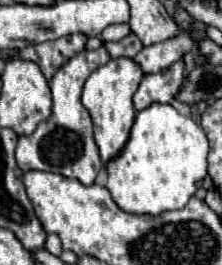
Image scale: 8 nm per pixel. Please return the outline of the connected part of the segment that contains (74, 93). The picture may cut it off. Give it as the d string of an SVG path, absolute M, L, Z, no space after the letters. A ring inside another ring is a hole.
M100 46L98 50L84 50L70 58L58 72L50 78L50 90L52 90L52 116L48 116L44 122L38 124L38 128L30 136L18 136L16 146L16 162L22 172L28 170L44 170L44 172L56 172L66 178L76 178L82 184L92 184L102 170L102 160L98 154L98 146L94 142L92 134L92 118L88 110L82 106L82 86L86 78L102 64L110 60L108 50Z

